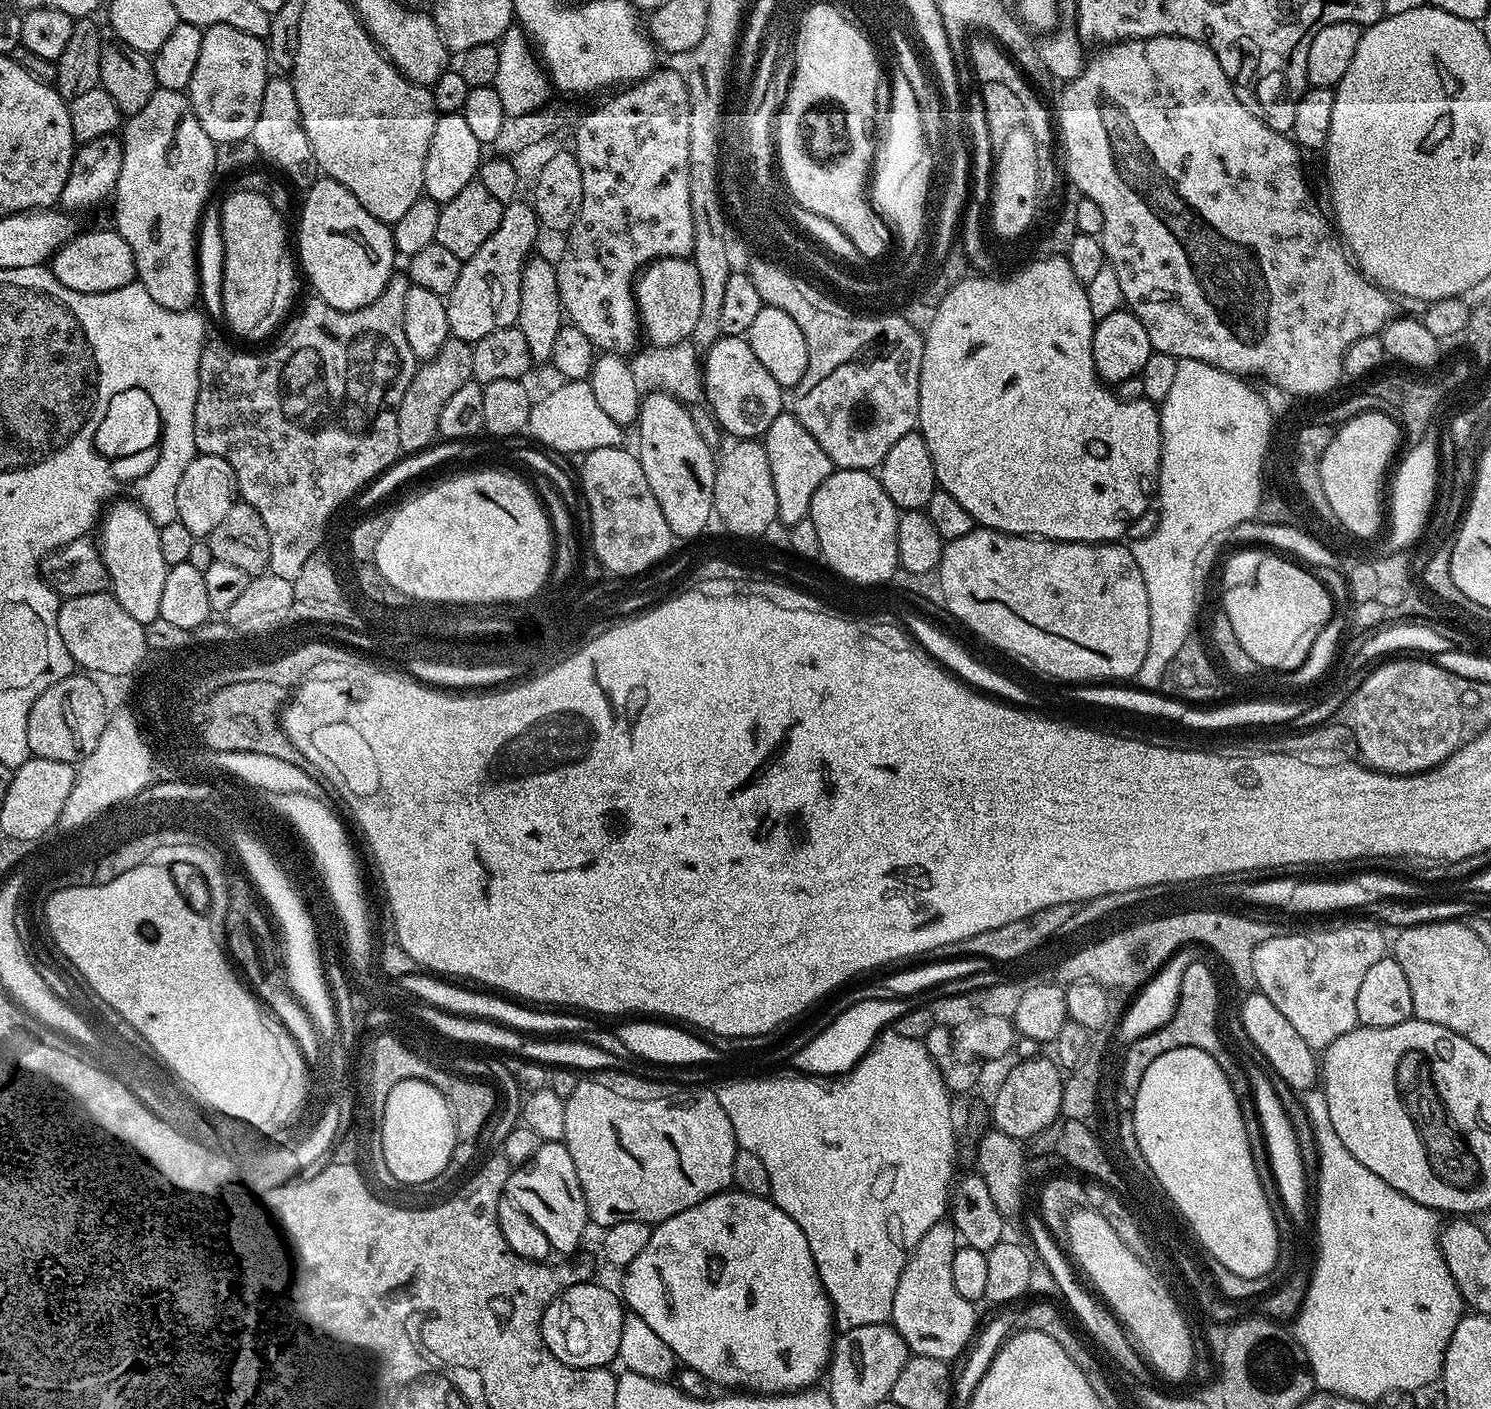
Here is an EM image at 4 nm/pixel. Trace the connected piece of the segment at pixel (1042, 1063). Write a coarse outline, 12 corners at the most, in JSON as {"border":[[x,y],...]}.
{"border":[[1021,1060],[991,1097],[990,1124],[1028,1142],[1061,1119],[1057,1061]]}

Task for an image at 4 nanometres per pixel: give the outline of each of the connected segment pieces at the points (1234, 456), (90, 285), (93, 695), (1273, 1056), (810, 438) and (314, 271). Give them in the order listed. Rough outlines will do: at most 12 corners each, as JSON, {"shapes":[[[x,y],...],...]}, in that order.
{"shapes":[[[1181,360],[1159,405],[1160,521],[1135,683],[1192,615],[1202,546],[1256,507],[1274,427],[1241,377]],[[114,230],[73,236],[51,258],[82,294],[136,280],[134,250]],[[91,675],[43,692],[26,722],[29,753],[79,765],[107,721]],[[1258,990],[1238,1005],[1251,1047],[1296,1093],[1318,1056]],[[788,410],[762,443],[777,521],[808,519],[834,466]],[[333,180],[303,193],[298,264],[340,312],[398,268],[391,227]]]}

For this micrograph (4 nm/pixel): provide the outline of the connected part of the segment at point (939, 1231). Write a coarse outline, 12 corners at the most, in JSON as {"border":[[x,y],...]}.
{"border":[[951,1223],[926,1230],[898,1278],[890,1323],[913,1356],[951,1362],[977,1305],[951,1275]]}

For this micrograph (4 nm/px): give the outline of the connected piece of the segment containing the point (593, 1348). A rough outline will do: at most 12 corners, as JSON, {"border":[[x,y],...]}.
{"border":[[571,1284],[546,1306],[546,1346],[571,1368],[619,1357],[621,1297]]}

